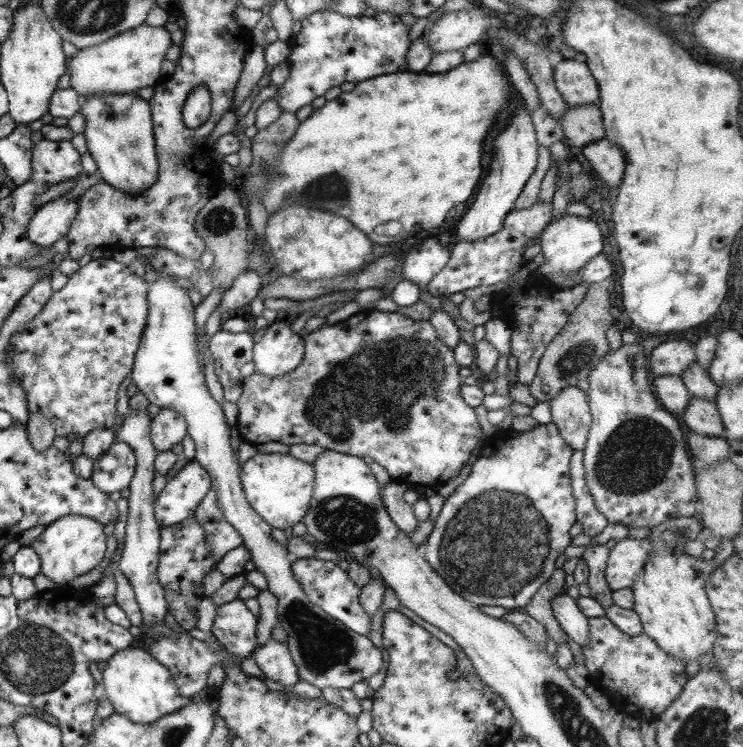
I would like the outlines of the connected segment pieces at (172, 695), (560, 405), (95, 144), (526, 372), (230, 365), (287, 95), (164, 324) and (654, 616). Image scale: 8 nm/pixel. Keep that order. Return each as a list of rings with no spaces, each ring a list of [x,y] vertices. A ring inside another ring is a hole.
[[[127,647],[117,651],[106,663],[101,672],[104,698],[110,702],[113,712],[127,717],[133,723],[151,723],[191,703],[190,699],[179,696],[170,672],[143,649]]]
[[[569,387],[559,391],[559,394],[550,400],[550,415],[550,422],[555,424],[565,443],[572,450],[583,451],[591,424],[586,394],[577,387]]]
[[[95,93],[87,95],[78,112],[83,114],[86,150],[96,164],[100,178],[110,187],[131,197],[151,187],[157,179],[157,154],[154,148],[151,111],[147,101],[136,94]]]
[[[531,272],[530,276],[507,284],[499,294],[493,294],[495,300],[503,302],[504,305],[498,318],[507,323],[511,330],[510,355],[517,359],[519,384],[529,385],[532,382],[541,355],[583,301],[587,288],[587,283],[579,283],[569,289],[555,289],[547,286],[546,278]]]
[[[219,330],[208,339],[208,351],[213,358],[215,376],[222,386],[223,398],[236,403],[242,393],[239,368],[252,360],[251,331],[230,334]]]
[[[321,9],[300,23],[299,33],[292,34],[288,41],[287,80],[277,87],[272,98],[282,112],[295,114],[299,108],[343,82],[358,83],[371,77],[405,71],[405,54],[410,43],[408,27],[401,22],[399,15],[376,12],[372,17],[341,16]]]
[[[169,273],[152,274],[155,279],[149,282],[146,300],[148,305],[146,324],[141,336],[139,349],[135,351],[134,362],[129,376],[131,383],[148,402],[153,406],[169,408],[178,412],[186,422],[186,434],[195,444],[193,460],[197,461],[210,476],[210,488],[215,491],[217,507],[225,521],[235,529],[241,536],[242,544],[249,551],[249,560],[253,561],[254,568],[263,573],[267,579],[267,590],[277,598],[278,624],[287,633],[286,645],[299,680],[305,680],[313,684],[319,690],[323,688],[349,689],[352,684],[359,680],[368,680],[381,668],[385,654],[371,644],[371,641],[363,635],[349,630],[338,620],[331,618],[318,606],[311,604],[300,585],[293,579],[290,569],[291,560],[287,556],[286,547],[279,545],[269,534],[271,527],[249,506],[245,498],[241,480],[239,478],[239,464],[237,455],[233,453],[232,443],[228,434],[227,423],[223,417],[221,406],[209,395],[205,387],[204,374],[200,368],[196,351],[196,327],[194,324],[194,305],[188,298],[187,290],[175,285],[173,275]]]
[[[682,516],[650,529],[648,540],[653,552],[643,563],[630,588],[633,594],[632,610],[639,617],[642,632],[667,655],[681,659],[685,664],[711,650],[718,637],[714,613],[704,589],[705,580],[715,570],[715,564],[712,559],[693,558],[681,549],[687,540],[695,540],[702,528],[702,524],[693,517]]]

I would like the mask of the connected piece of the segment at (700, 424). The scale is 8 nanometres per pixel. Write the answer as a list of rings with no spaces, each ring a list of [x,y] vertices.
[[[689,396],[685,412],[681,414],[681,425],[697,436],[721,436],[723,424],[714,402]]]

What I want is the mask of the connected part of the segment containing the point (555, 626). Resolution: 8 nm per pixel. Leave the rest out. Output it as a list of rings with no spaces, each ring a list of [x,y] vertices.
[[[560,568],[554,569],[551,576],[535,590],[535,594],[529,598],[527,604],[520,610],[527,613],[532,619],[543,625],[547,636],[555,644],[567,642],[567,635],[563,634],[563,629],[559,627],[559,622],[553,616],[551,611],[551,600],[557,595],[561,595],[561,589],[567,586],[563,577],[566,574]]]

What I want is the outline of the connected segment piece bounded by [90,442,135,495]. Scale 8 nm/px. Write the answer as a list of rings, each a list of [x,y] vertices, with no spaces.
[[[115,442],[105,454],[113,454],[118,459],[118,466],[105,472],[99,469],[98,459],[92,463],[91,482],[97,490],[109,495],[111,492],[120,492],[127,488],[135,468],[135,455],[133,450],[123,442]]]

